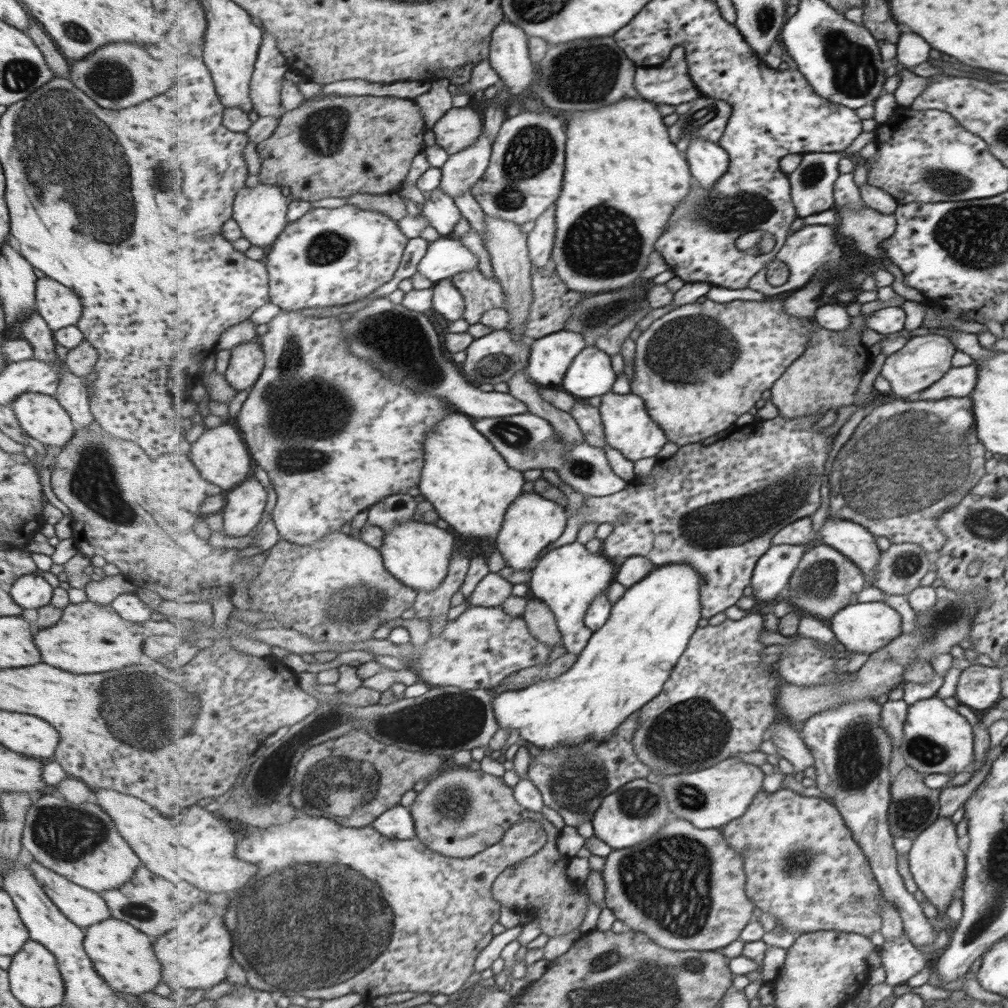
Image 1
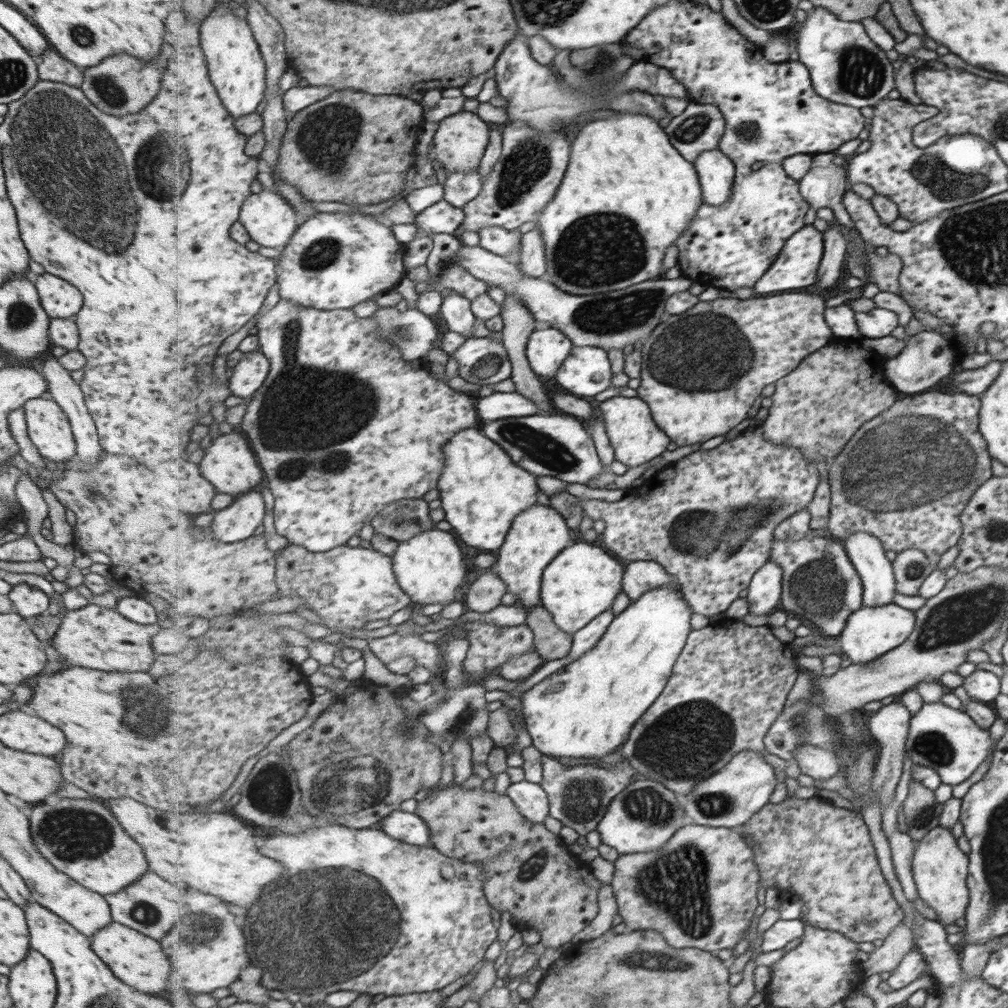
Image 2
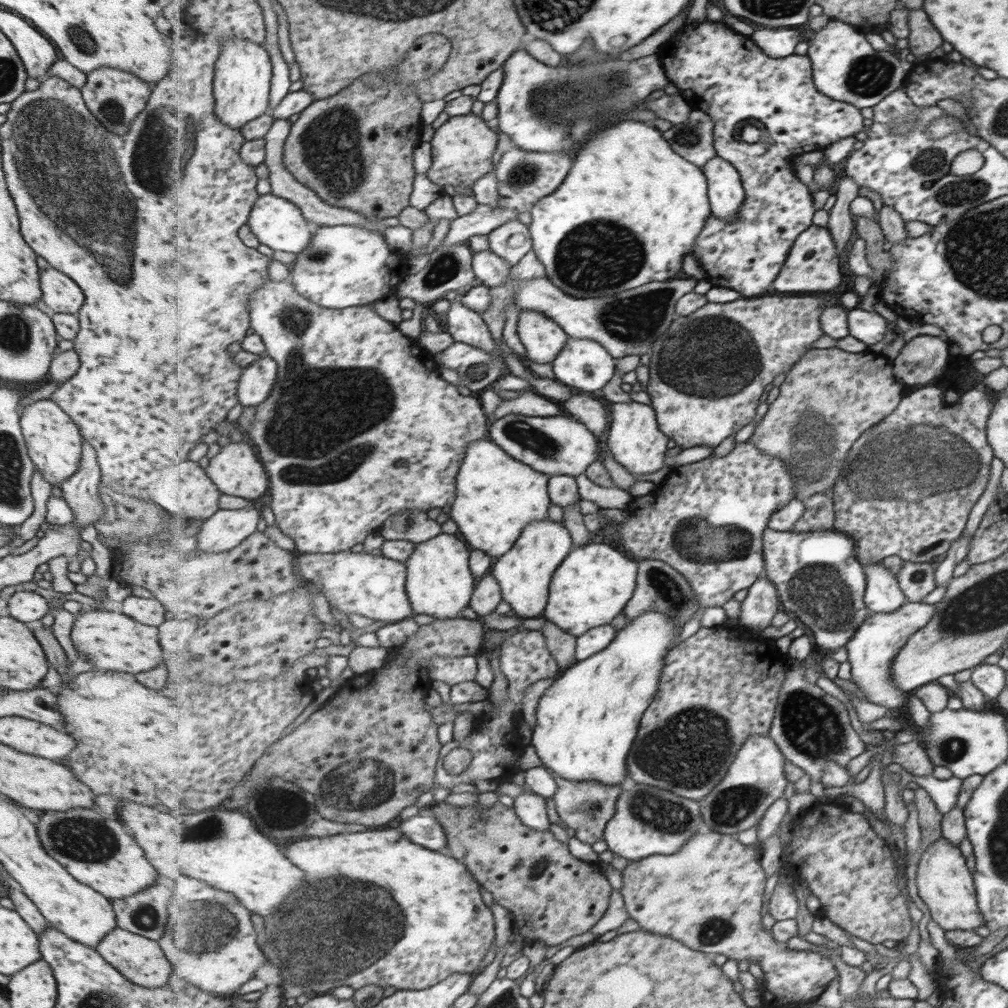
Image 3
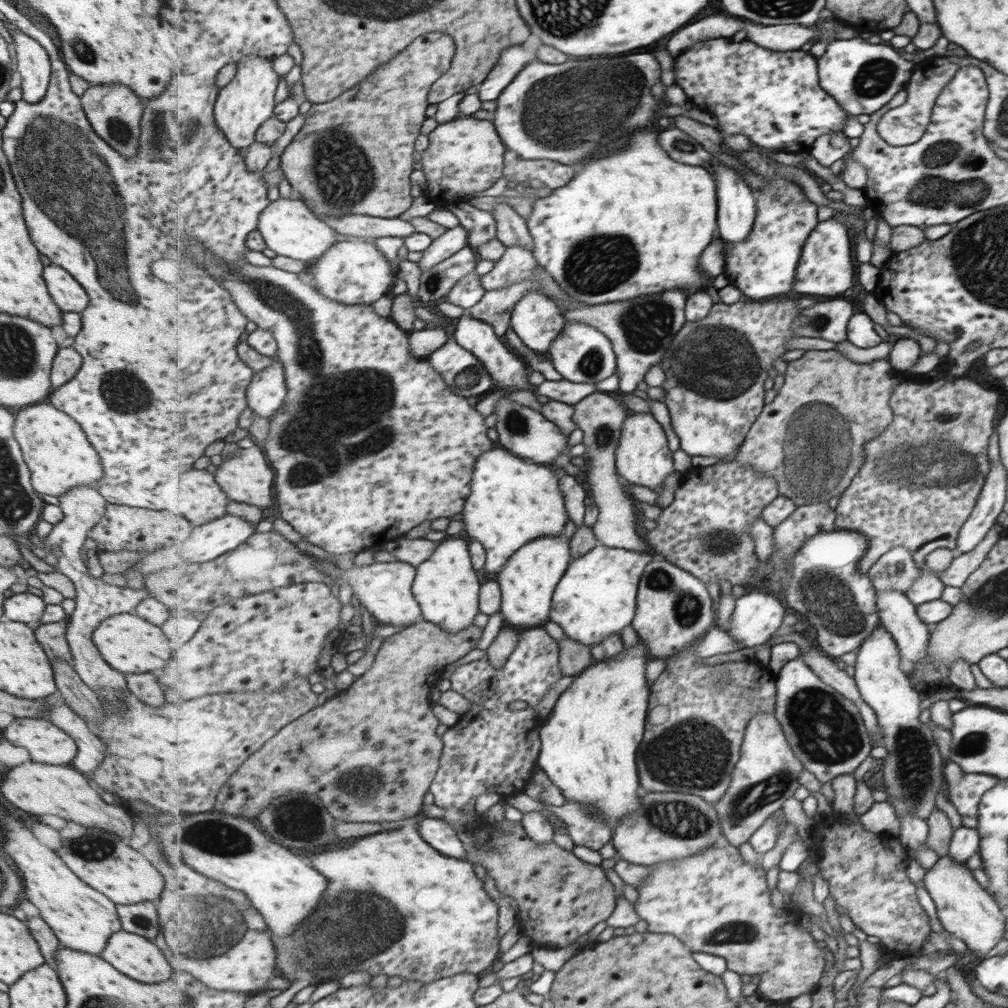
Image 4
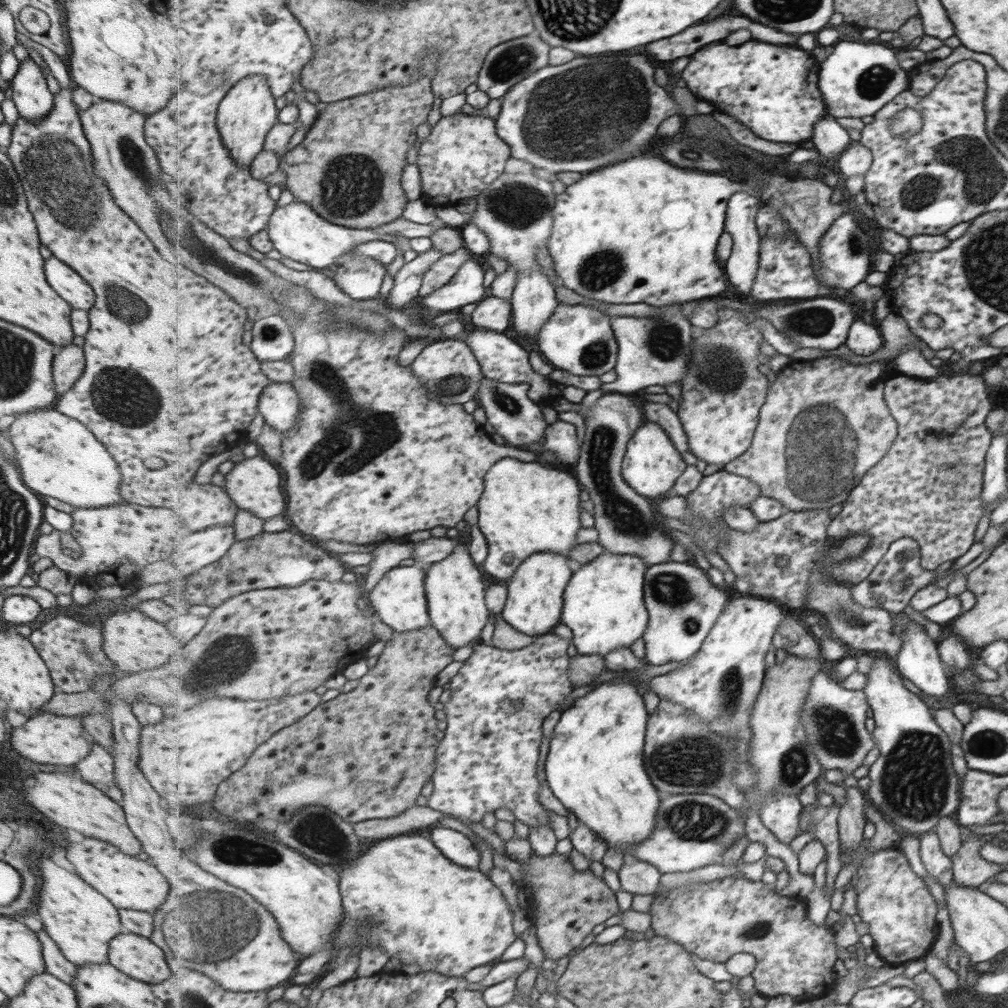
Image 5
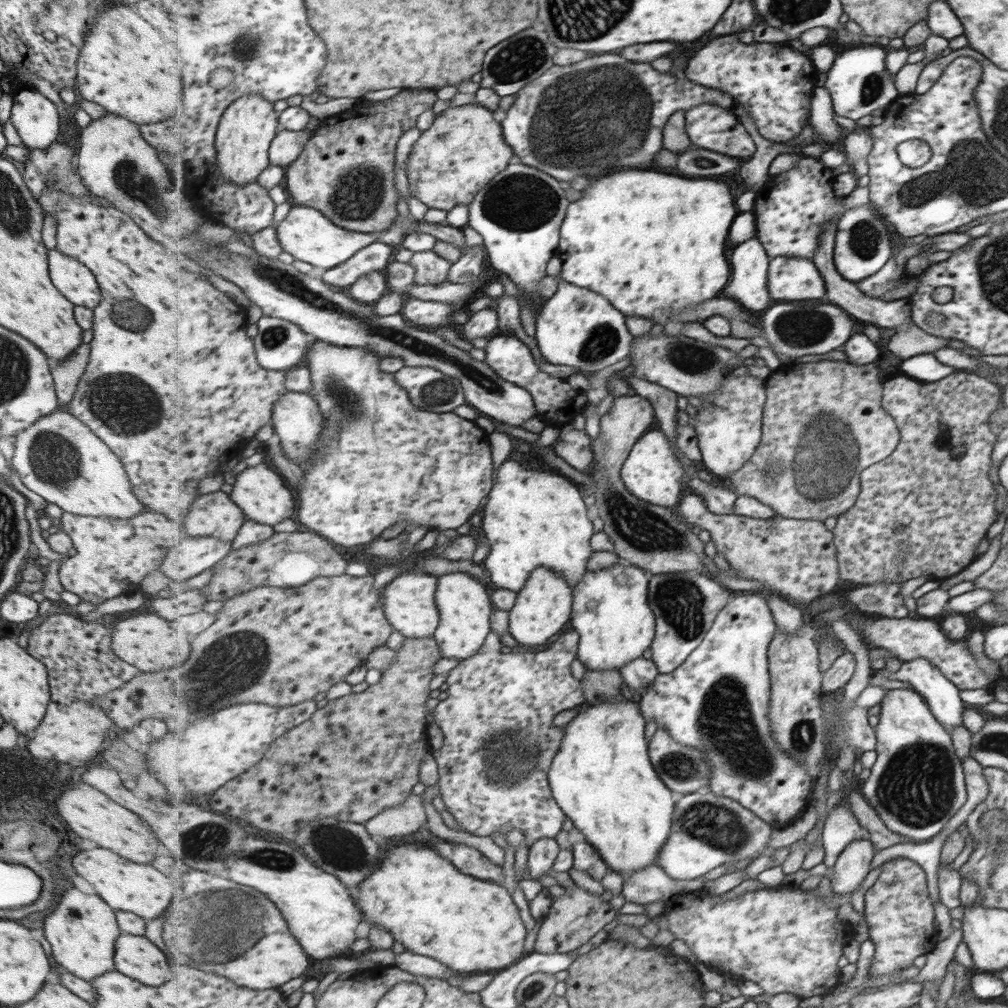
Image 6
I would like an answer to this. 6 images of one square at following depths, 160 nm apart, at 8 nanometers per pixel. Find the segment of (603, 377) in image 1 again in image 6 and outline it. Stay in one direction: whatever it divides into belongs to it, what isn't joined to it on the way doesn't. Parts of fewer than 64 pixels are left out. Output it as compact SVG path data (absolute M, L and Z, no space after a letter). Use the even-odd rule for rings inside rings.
M553 257L548 276L560 280L558 291L536 312L535 339L542 357L553 365L575 367L586 374L604 370L631 355L636 338L625 324L625 314L606 296L567 282L562 277L563 259Z

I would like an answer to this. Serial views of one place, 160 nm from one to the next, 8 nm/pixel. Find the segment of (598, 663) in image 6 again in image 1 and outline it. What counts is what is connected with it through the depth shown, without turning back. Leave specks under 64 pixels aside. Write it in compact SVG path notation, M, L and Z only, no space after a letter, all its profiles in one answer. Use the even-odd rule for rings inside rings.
M572 542L565 546L556 545L546 551L543 558L532 570L530 587L532 597L541 599L556 614L557 626L562 632L562 644L569 653L580 655L592 638L592 631L585 623L585 616L592 604L606 594L615 576L615 566L600 555L600 551L591 553L581 542Z

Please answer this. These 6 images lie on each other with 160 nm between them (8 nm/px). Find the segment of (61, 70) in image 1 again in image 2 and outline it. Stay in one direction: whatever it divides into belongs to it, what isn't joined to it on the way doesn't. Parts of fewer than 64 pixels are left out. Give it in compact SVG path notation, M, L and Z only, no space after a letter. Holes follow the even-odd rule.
M44 48L36 63L38 77L45 81L59 82L78 87L82 83L82 73L77 67L53 48Z

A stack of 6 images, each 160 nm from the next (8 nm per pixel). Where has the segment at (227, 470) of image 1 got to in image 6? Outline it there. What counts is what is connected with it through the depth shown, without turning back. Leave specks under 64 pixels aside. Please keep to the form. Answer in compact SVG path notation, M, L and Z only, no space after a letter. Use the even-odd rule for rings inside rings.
M259 463L243 470L236 477L230 496L240 505L247 518L261 524L275 526L287 518L295 519L293 514L295 514L297 504L295 504L295 496L293 496L291 488L287 488L285 480L275 470L271 470L267 464Z

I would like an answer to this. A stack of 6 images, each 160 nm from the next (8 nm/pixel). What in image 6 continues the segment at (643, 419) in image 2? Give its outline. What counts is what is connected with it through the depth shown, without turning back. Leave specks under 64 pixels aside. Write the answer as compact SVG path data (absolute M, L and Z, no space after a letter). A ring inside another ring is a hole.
M661 429L647 431L633 447L624 462L621 478L629 492L642 501L662 507L677 508L686 491L683 488L685 463L676 455L672 442Z

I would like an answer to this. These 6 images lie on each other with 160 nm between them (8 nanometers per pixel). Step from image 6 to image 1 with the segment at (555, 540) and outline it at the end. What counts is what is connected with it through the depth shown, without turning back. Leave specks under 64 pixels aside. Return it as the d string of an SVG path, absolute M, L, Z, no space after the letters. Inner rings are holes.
M453 414L437 424L437 432L433 432L433 436L429 436L429 444L425 444L425 480L421 480L419 490L433 504L438 516L460 534L467 538L496 539L509 508L524 494L525 478L523 471L509 465L492 441L475 430L473 424L474 419L465 414Z

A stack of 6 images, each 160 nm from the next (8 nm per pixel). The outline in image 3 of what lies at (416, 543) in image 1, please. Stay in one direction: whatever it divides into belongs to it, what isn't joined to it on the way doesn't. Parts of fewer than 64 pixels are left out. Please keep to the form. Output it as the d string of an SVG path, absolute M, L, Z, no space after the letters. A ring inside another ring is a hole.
M441 533L419 543L408 561L407 589L414 614L427 614L441 620L460 618L464 608L471 607L476 590L475 574L470 564L471 547L455 534Z

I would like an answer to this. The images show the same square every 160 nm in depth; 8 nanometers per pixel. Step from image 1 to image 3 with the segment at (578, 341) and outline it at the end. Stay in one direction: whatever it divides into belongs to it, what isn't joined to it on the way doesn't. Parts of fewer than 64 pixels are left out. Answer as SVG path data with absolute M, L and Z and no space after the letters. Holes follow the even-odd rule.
M519 309L517 334L526 348L528 359L539 364L552 364L564 351L569 336L542 312Z

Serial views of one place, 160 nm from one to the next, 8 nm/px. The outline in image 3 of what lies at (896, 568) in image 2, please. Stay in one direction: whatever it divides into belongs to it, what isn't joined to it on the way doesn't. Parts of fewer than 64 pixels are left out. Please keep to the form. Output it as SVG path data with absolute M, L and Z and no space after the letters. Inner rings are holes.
M903 561L895 577L909 603L921 603L921 598L936 587L931 562Z

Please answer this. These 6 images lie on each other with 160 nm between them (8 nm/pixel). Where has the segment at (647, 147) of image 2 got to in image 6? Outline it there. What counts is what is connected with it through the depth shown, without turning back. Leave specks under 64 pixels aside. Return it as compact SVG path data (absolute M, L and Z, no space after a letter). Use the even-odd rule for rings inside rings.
M619 170L593 180L585 196L568 206L557 250L557 256L564 262L562 277L608 297L629 316L645 316L665 324L669 314L717 298L729 284L732 266L725 254L725 242L737 214L731 186L725 182L689 180L655 170Z

